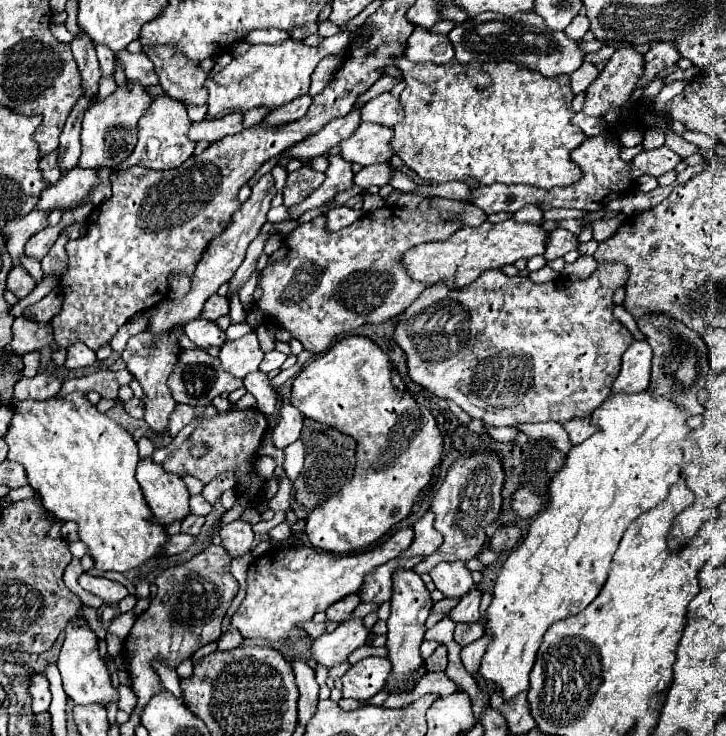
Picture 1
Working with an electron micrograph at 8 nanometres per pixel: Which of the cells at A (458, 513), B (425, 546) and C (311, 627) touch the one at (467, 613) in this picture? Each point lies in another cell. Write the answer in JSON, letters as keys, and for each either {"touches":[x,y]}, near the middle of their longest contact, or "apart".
{"A":"apart","B":"apart","C":"apart"}

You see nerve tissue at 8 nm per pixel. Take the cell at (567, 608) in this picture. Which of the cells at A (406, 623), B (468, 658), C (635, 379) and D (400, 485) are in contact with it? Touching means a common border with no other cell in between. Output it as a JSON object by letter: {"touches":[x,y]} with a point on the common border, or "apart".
{"A":"apart","B":{"touches":[484,650]},"C":{"touches":[629,393]},"D":"apart"}

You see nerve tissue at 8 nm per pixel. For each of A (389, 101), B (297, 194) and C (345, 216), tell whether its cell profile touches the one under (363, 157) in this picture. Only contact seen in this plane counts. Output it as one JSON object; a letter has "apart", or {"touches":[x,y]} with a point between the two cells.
{"A":{"touches":[377,123]},"B":"apart","C":"apart"}

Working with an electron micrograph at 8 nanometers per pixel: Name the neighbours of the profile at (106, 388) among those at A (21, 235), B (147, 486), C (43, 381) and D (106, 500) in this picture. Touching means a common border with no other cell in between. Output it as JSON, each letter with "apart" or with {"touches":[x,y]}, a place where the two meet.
{"A":"apart","B":"apart","C":{"touches":[61,386]},"D":{"touches":[73,391]}}

